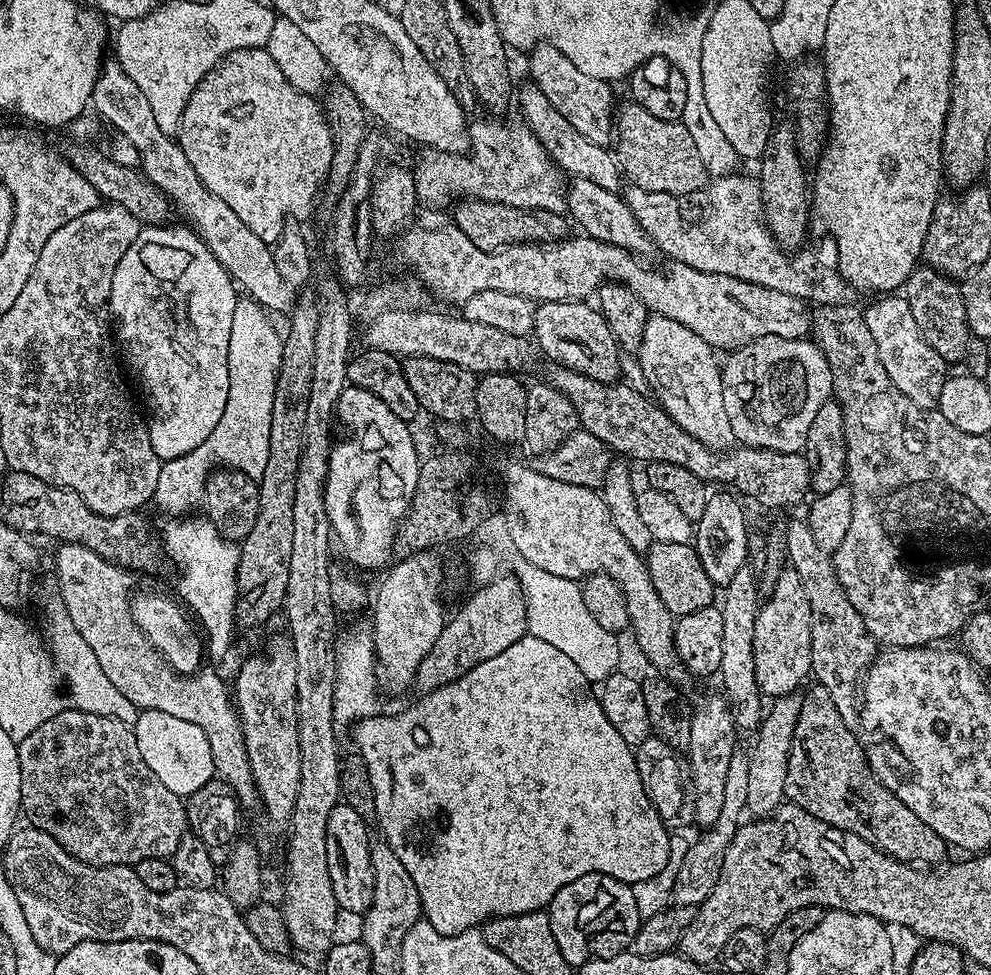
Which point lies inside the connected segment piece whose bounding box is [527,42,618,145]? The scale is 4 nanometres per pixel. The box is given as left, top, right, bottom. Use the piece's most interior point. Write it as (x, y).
(585, 102)

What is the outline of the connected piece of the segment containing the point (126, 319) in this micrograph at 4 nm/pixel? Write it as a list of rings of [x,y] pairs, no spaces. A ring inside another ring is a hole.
[[[141,227],[114,270],[110,290],[114,340],[148,399],[150,446],[161,462],[198,450],[226,410],[230,326],[238,299],[232,277],[191,227],[172,227]]]

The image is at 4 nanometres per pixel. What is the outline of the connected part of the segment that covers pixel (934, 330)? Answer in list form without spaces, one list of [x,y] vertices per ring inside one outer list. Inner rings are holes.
[[[918,266],[905,284],[904,295],[910,302],[919,330],[938,355],[949,364],[965,361],[972,335],[966,322],[964,296],[959,283],[933,268]]]

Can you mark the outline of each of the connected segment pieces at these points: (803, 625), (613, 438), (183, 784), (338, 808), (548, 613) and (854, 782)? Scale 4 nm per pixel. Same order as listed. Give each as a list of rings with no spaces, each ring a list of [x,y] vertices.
[[[785,570],[785,572],[777,578],[776,585],[772,588],[772,593],[766,596],[766,599],[760,605],[760,612],[754,622],[754,670],[756,671],[756,681],[760,687],[760,691],[768,698],[793,695],[793,693],[797,691],[796,687],[798,687],[804,679],[809,679],[812,670],[812,651],[810,650],[810,598],[806,598],[806,590],[802,590],[802,578],[798,578],[798,574],[791,570]]]
[[[552,366],[549,369],[547,383],[564,394],[570,400],[570,406],[578,410],[580,428],[594,434],[594,438],[602,441],[613,453],[621,452],[622,455],[629,456],[624,457],[629,461],[657,460],[671,462],[673,466],[686,466],[686,470],[690,470],[694,478],[703,480],[705,484],[727,486],[741,497],[749,496],[754,503],[761,504],[764,508],[784,508],[787,504],[803,505],[809,499],[812,483],[808,458],[800,452],[774,452],[765,448],[743,446],[735,446],[728,451],[706,448],[682,430],[643,391],[632,389],[625,382],[594,382],[594,378],[586,378],[586,374],[578,374],[569,368]]]
[[[144,710],[137,715],[134,731],[138,738],[138,750],[142,750],[146,766],[154,770],[162,786],[174,790],[174,794],[181,798],[194,794],[194,790],[202,790],[202,786],[216,776],[210,742],[206,742],[206,734],[194,726],[194,722],[174,718],[174,714],[162,714],[162,710]]]
[[[341,802],[330,810],[330,822],[326,822],[326,866],[337,909],[363,914],[374,898],[374,866],[370,866],[372,844],[368,832],[370,825],[362,822],[348,804]]]
[[[531,566],[521,569],[518,579],[524,597],[527,635],[542,638],[542,642],[550,642],[550,646],[562,650],[562,654],[571,658],[574,666],[578,666],[578,670],[582,670],[582,674],[590,682],[602,682],[617,671],[619,664],[616,663],[620,660],[617,633],[602,630],[602,626],[594,622],[590,610],[586,610],[586,602],[582,602],[580,584],[574,580],[558,578],[558,574],[546,574],[546,570]]]
[[[813,683],[808,693],[803,693],[800,702],[800,713],[798,714],[798,726],[794,726],[794,738],[790,758],[786,766],[786,786],[784,787],[784,798],[789,804],[796,804],[802,810],[814,814],[814,818],[822,818],[832,828],[846,830],[850,834],[858,834],[866,842],[873,844],[878,850],[890,854],[895,860],[901,860],[907,864],[917,866],[936,866],[947,852],[949,845],[902,798],[898,798],[874,774],[874,770],[868,764],[864,753],[864,746],[860,743],[860,737],[846,722],[842,722],[842,714],[838,714],[834,701],[830,694],[820,684]]]

